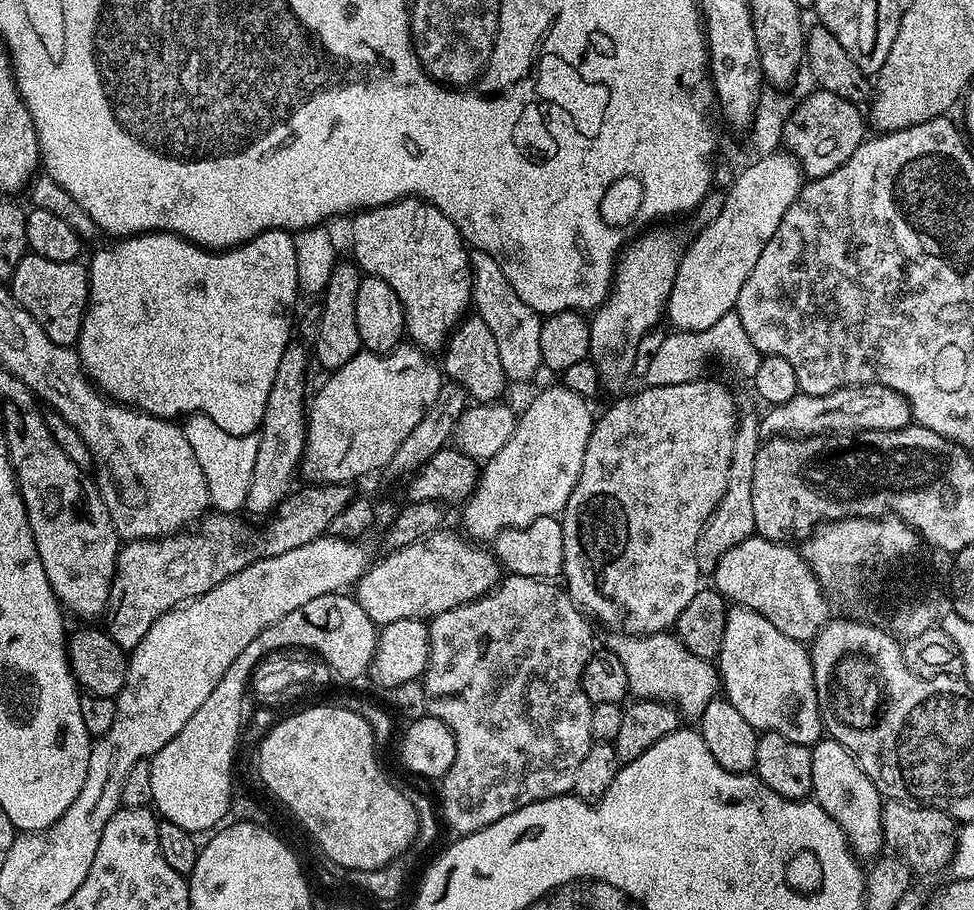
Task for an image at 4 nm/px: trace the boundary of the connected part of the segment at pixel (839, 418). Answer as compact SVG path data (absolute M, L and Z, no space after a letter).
M862 384L854 388L839 388L825 396L805 396L797 394L790 402L777 404L767 409L760 428L768 438L787 436L789 438L820 438L823 432L897 432L899 428L909 427L912 420L912 407L907 398L881 384Z

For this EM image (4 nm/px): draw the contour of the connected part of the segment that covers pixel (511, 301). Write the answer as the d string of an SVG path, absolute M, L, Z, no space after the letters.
M476 250L471 253L472 304L475 315L490 326L494 342L498 342L498 358L502 358L502 370L509 381L528 380L542 368L542 323L541 313L536 312L510 286L499 262L490 254Z

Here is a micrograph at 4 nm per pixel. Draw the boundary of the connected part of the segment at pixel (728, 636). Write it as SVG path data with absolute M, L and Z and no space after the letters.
M739 606L729 611L718 671L723 695L752 728L761 733L777 732L782 738L790 738L790 742L809 746L822 738L825 726L820 720L809 649L799 640L786 638L762 614Z

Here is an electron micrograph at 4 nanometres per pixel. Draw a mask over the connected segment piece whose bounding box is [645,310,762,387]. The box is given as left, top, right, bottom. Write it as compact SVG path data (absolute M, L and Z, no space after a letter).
M736 312L723 315L713 326L698 332L682 332L674 330L658 346L652 360L646 366L645 383L654 385L680 385L687 380L697 379L707 356L717 356L718 359L734 364L744 378L751 378L758 372L762 354L756 350L749 340L749 335L742 327L741 319Z

